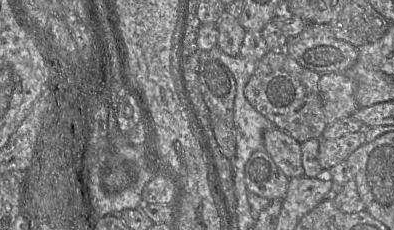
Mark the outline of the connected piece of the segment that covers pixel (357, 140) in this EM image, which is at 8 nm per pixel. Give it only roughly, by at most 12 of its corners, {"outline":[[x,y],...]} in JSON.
{"outline":[[365,130],[320,139],[318,161],[328,171],[364,145]]}

